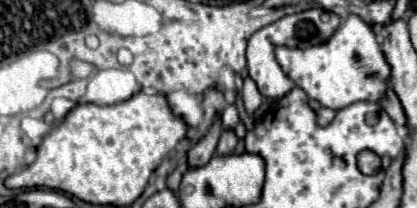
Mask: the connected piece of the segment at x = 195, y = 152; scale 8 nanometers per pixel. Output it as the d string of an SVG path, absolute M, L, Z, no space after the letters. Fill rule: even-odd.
M221 115L213 121L213 125L207 131L207 135L189 149L189 165L191 167L201 167L213 157L213 153L217 149L219 135L221 135Z

